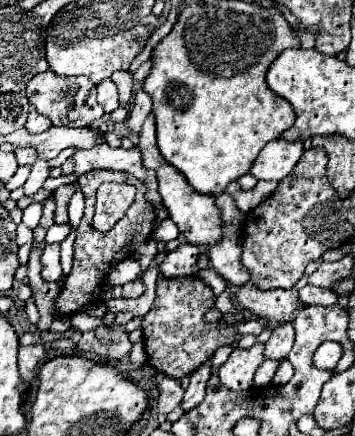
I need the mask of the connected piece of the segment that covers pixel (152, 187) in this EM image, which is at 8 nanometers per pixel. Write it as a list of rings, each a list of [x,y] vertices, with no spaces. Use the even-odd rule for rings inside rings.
[[[102,145],[102,147],[92,147],[92,149],[84,149],[84,151],[76,151],[72,155],[74,165],[76,165],[76,175],[84,175],[88,171],[94,169],[116,169],[116,171],[126,171],[130,175],[134,175],[136,179],[140,179],[148,193],[146,199],[152,205],[160,203],[160,195],[158,195],[158,179],[156,179],[156,171],[146,169],[142,163],[142,153],[138,151],[138,147],[132,149],[112,149],[110,145]]]

